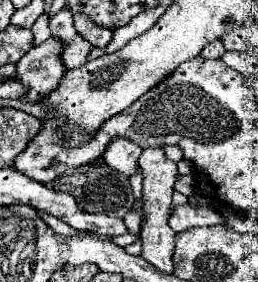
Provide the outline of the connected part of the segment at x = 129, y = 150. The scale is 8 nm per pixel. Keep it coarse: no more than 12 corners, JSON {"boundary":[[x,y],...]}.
{"boundary":[[124,137],[112,139],[102,159],[130,177],[142,149]]}

